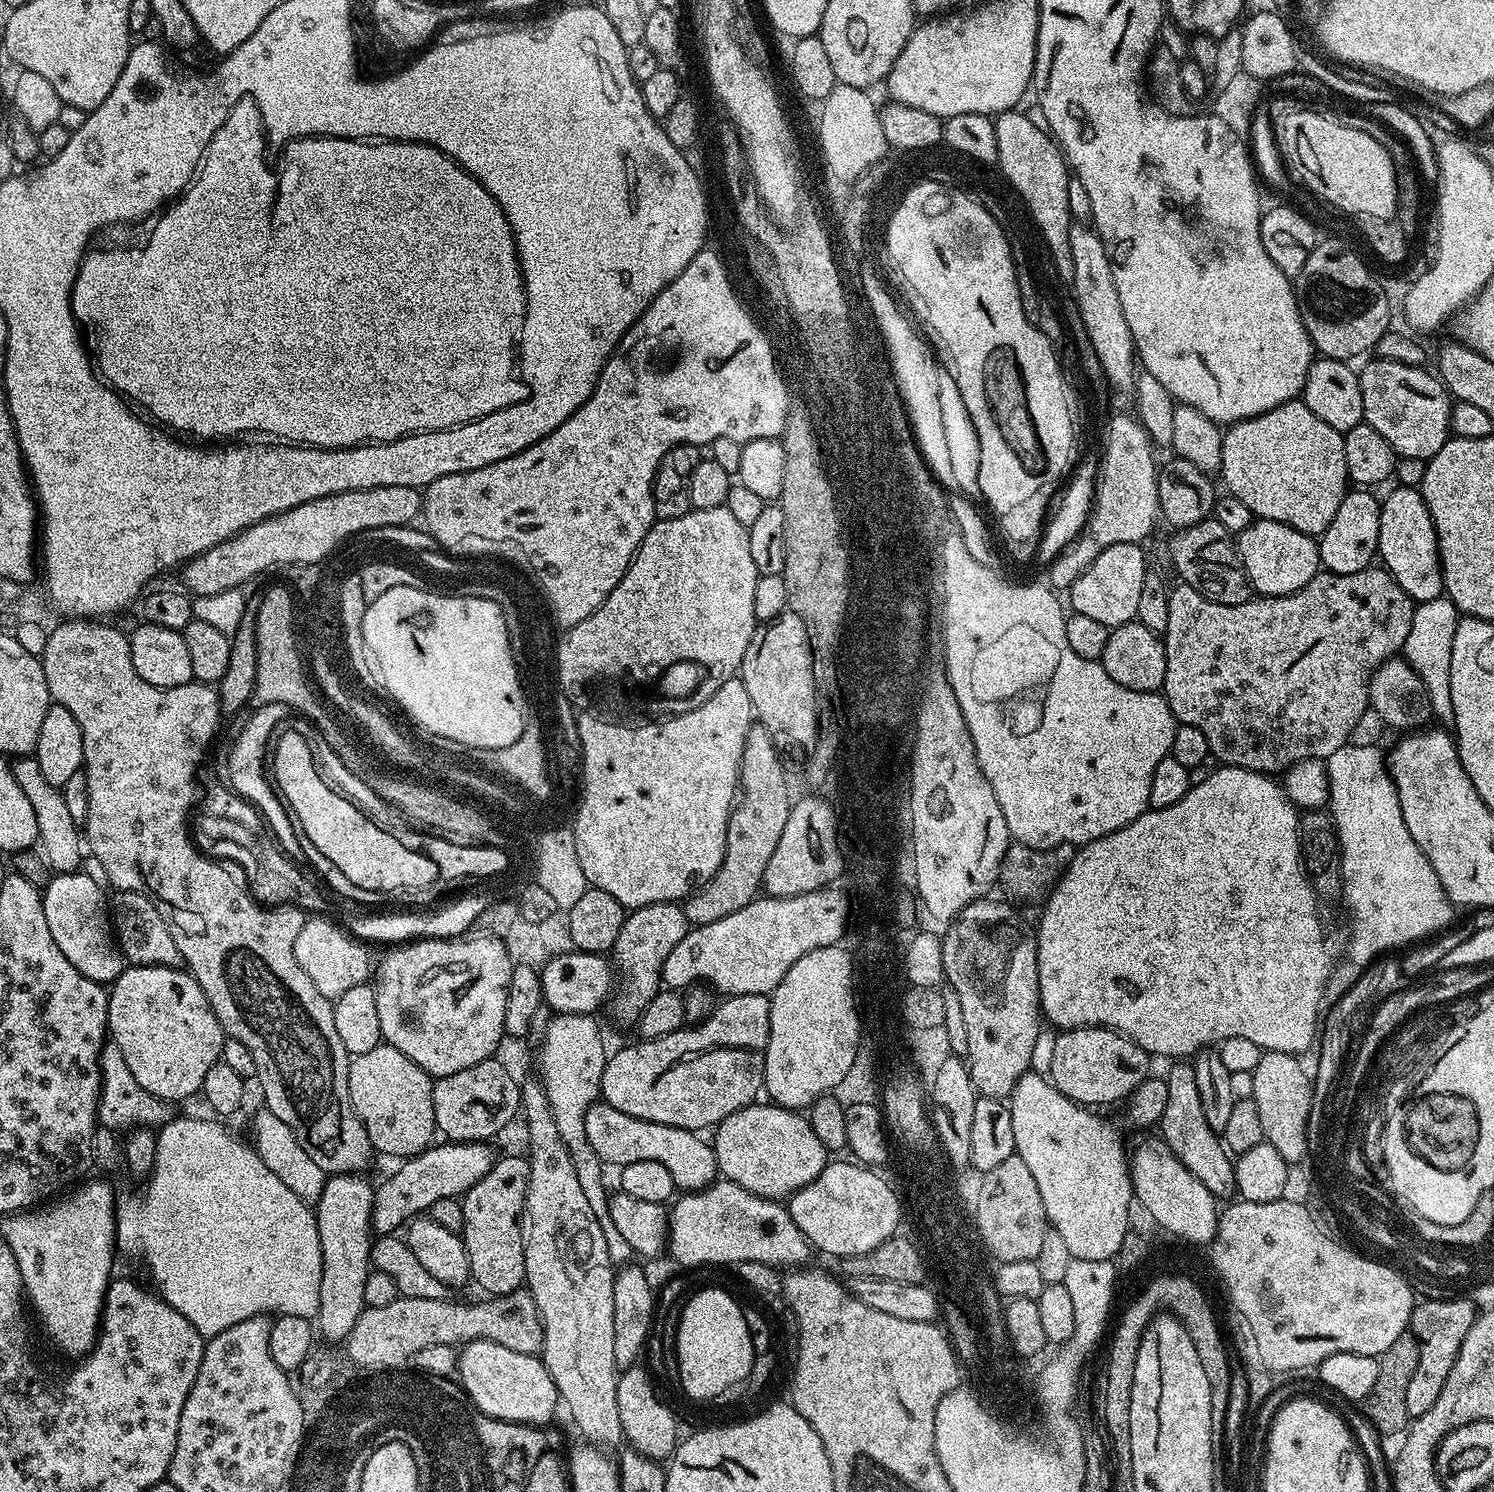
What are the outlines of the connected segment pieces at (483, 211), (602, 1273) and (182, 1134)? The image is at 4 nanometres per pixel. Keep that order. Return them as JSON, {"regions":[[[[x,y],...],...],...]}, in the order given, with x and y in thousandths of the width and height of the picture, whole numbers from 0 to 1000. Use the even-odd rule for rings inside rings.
{"regions":[[[[163,64],[156,70],[154,76],[150,80],[150,84],[145,88],[143,92],[141,92],[133,117],[120,129],[117,135],[113,136],[104,145],[104,151],[102,151],[102,156],[97,160],[96,164],[91,164],[89,166],[62,166],[54,175],[54,180],[51,182],[51,188],[48,192],[48,210],[60,229],[63,244],[66,251],[74,259],[92,274],[97,273],[94,275],[98,277],[105,285],[131,296],[150,296],[153,294],[165,293],[163,292],[165,290],[177,290],[179,292],[177,293],[187,294],[199,299],[210,300],[238,300],[239,298],[258,298],[262,295],[268,295],[270,292],[276,292],[278,290],[295,290],[297,287],[307,287],[309,284],[313,284],[315,282],[322,282],[323,279],[349,271],[350,268],[353,267],[354,258],[351,255],[351,257],[348,255],[349,250],[347,249],[347,226],[351,222],[351,211],[353,207],[353,200],[351,196],[351,185],[348,183],[348,172],[345,171],[345,161],[343,158],[343,153],[340,150],[336,138],[327,130],[325,125],[321,123],[309,112],[307,107],[303,107],[301,103],[293,101],[291,97],[276,97],[273,92],[257,92],[254,95],[247,95],[244,92],[201,91],[200,94],[193,94],[189,97],[188,102],[190,103],[185,106],[185,111],[181,113],[181,111],[177,110],[177,99],[178,100],[177,80],[169,67]],[[195,161],[201,161],[201,174],[195,172],[195,166],[193,164]]],[[[357,721],[349,725],[348,739],[349,751],[351,748],[351,752],[353,753],[352,777],[355,782],[355,792],[352,798],[349,816],[352,840],[351,857],[353,865],[356,867],[364,887],[363,911],[365,918],[368,918],[368,924],[371,924],[371,929],[373,932],[377,943],[380,943],[386,958],[391,962],[389,963],[402,972],[412,972],[418,965],[412,936],[414,915],[411,908],[411,859],[413,851],[406,840],[403,822],[395,811],[394,805],[390,800],[389,793],[384,786],[382,773],[376,767],[361,723]]],[[[120,748],[115,749],[106,757],[104,763],[104,778],[100,788],[99,794],[94,802],[86,802],[78,808],[78,835],[81,840],[86,842],[94,842],[99,853],[102,855],[104,865],[114,876],[119,878],[130,891],[137,897],[143,894],[149,894],[149,891],[154,891],[154,889],[159,889],[159,886],[165,886],[166,883],[177,881],[187,881],[188,882],[212,882],[213,878],[213,865],[214,864],[214,847],[216,838],[213,830],[212,813],[203,804],[194,798],[183,787],[175,779],[168,766],[163,767],[155,759],[152,759],[144,750],[133,751],[131,748]]]]}

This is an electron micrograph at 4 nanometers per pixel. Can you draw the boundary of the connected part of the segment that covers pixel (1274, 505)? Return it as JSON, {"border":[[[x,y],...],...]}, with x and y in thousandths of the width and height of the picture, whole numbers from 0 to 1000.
{"border":[[[868,267],[861,269],[858,272],[855,272],[849,276],[842,277],[836,282],[828,282],[819,290],[819,296],[818,296],[818,310],[817,310],[816,318],[819,319],[819,324],[821,329],[826,334],[829,334],[831,336],[834,336],[834,339],[837,339],[839,347],[844,349],[852,349],[853,350],[858,350],[861,353],[866,353],[866,355],[869,355],[871,358],[883,361],[886,359],[888,353],[890,353],[890,350],[893,350],[893,345],[896,345],[896,339],[898,339],[898,334],[904,328],[904,322],[902,316],[901,315],[901,302],[900,301],[899,292],[893,288],[893,286],[888,286],[888,283],[885,283],[885,280],[882,280],[882,277],[880,277],[880,275],[877,275],[877,272],[874,272],[872,267]]]}

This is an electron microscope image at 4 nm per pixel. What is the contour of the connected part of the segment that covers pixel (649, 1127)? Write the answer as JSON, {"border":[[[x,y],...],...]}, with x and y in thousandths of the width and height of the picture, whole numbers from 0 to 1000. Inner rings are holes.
{"border":[[[398,739],[392,744],[392,756],[395,769],[404,782],[417,782],[430,777],[441,779],[448,784],[448,790],[451,790],[453,797],[458,799],[467,799],[475,794],[479,794],[481,790],[479,769],[475,765],[473,767],[471,761],[459,756],[428,751],[404,739]]]}

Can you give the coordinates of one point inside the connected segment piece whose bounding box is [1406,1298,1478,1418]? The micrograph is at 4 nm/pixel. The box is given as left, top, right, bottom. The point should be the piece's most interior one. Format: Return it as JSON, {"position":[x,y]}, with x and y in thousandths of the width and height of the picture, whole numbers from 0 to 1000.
{"position":[963,888]}

